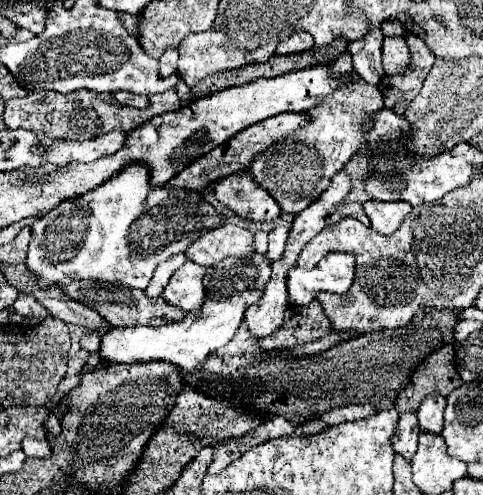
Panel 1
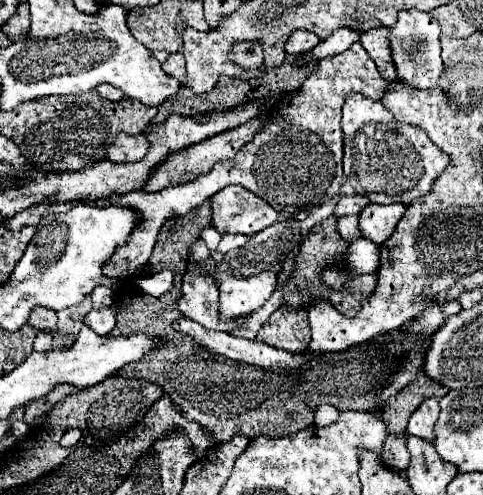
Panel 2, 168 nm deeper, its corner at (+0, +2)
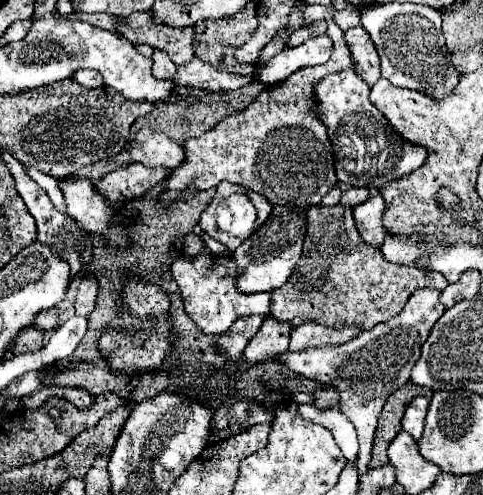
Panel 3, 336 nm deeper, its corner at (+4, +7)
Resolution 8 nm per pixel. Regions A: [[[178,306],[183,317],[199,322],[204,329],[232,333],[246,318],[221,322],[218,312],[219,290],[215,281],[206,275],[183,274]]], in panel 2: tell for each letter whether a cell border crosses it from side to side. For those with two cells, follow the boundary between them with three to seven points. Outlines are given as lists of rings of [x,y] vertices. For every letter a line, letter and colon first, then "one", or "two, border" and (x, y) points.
A: one

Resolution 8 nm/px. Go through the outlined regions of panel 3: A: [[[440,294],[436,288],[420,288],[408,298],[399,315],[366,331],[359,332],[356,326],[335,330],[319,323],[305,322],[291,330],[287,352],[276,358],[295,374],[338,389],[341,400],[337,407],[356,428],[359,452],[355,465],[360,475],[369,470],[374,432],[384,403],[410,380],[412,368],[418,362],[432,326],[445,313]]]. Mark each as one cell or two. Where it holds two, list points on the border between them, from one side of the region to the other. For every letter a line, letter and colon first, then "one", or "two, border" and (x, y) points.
A: two, border (359, 333), (339, 345), (325, 345), (287, 352)

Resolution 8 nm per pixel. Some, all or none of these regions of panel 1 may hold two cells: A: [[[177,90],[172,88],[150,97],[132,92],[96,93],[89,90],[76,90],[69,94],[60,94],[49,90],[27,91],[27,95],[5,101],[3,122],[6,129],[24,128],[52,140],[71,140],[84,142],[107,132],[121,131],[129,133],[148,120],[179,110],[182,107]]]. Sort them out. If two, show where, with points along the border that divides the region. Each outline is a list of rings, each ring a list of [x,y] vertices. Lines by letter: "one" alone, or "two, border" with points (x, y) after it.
A: two, border (112, 93), (112, 97), (117, 102), (139, 108), (145, 107), (150, 97)

